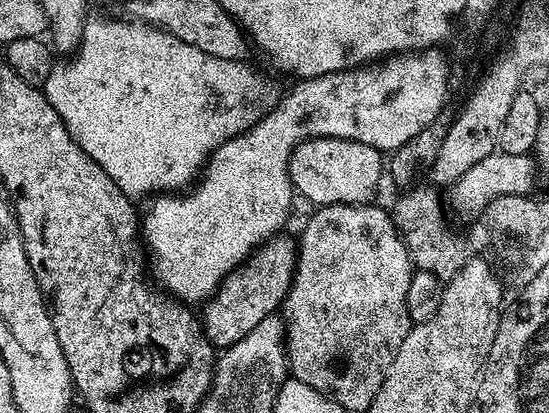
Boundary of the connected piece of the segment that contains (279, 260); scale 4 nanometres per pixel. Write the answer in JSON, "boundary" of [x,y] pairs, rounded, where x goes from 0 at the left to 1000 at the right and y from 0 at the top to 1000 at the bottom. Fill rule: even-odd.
{"boundary":[[[503,574],[474,598],[448,637],[421,659],[395,712],[373,741],[368,785],[383,831],[393,845],[421,840],[466,797],[481,768],[501,760],[519,731],[536,683],[541,646],[541,586],[532,576]]]}

